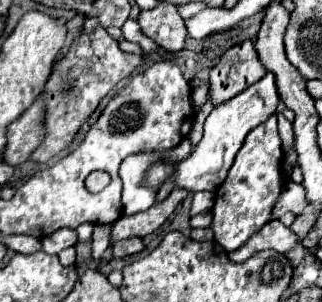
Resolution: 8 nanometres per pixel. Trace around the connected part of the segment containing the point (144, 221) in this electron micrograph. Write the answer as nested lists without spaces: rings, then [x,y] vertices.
[[[174,188],[164,202],[152,204],[148,210],[138,212],[138,214],[122,216],[112,226],[112,240],[124,240],[124,238],[132,238],[132,236],[144,238],[144,236],[156,232],[166,222],[166,218],[174,212],[178,202],[182,202],[186,196],[188,196],[188,192]]]

